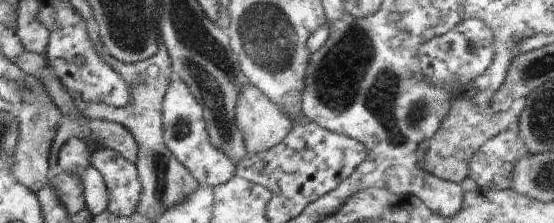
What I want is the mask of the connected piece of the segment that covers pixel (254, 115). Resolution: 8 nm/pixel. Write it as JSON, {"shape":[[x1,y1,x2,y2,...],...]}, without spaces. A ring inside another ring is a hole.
{"shape":[[245,84,239,92,235,102,234,122,249,153,263,153,279,145,292,128,291,120,253,84]]}

